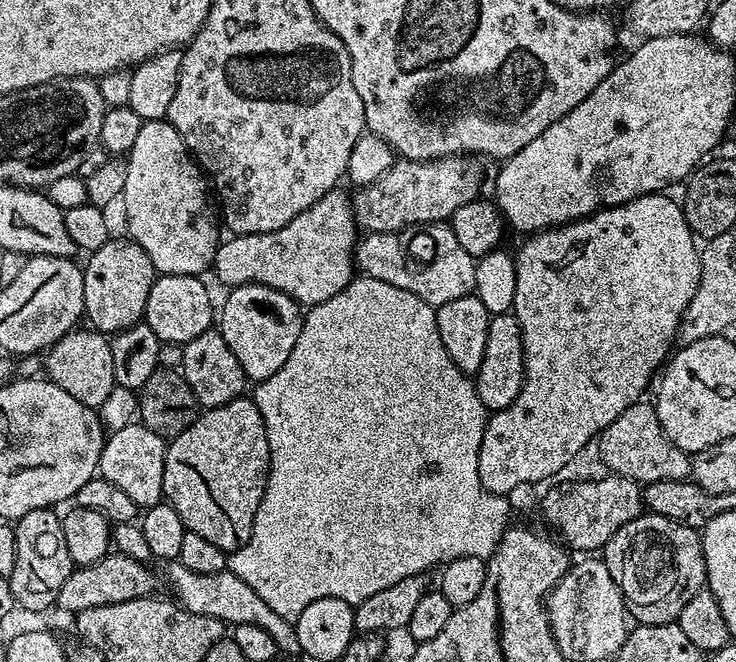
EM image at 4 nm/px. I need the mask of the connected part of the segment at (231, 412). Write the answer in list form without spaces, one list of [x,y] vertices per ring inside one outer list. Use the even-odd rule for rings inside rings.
[[[241,398],[231,400],[217,408],[209,408],[201,411],[200,415],[186,430],[182,430],[182,434],[171,437],[167,441],[164,450],[164,473],[162,474],[162,486],[164,487],[163,499],[174,506],[174,510],[178,510],[178,518],[182,518],[185,529],[194,534],[199,534],[201,538],[206,538],[210,542],[214,542],[214,546],[218,546],[225,552],[231,554],[237,552],[246,541],[252,537],[252,527],[254,526],[254,514],[258,514],[258,506],[264,497],[264,491],[268,485],[268,470],[270,468],[270,442],[266,438],[266,426],[262,422],[262,414],[258,410],[256,403],[250,398]]]

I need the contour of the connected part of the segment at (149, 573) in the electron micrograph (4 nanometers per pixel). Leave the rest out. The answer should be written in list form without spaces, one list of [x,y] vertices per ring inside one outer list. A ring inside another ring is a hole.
[[[113,551],[104,556],[98,562],[87,566],[73,567],[70,578],[62,582],[62,590],[58,594],[56,604],[64,607],[69,614],[75,614],[93,608],[94,606],[106,606],[118,602],[130,602],[138,598],[156,596],[160,580],[156,572],[143,560],[135,560],[126,554]]]

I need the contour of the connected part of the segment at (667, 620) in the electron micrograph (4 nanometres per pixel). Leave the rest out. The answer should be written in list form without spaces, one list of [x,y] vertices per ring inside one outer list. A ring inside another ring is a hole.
[[[651,514],[626,522],[602,549],[606,564],[621,591],[627,615],[636,624],[671,624],[679,621],[686,602],[705,591],[706,562],[697,529]]]

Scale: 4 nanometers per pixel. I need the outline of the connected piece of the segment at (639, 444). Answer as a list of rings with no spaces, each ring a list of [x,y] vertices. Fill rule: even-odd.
[[[641,402],[622,410],[610,426],[606,426],[598,437],[600,460],[609,473],[625,476],[641,484],[653,484],[663,480],[688,480],[692,474],[692,456],[678,450],[662,430],[658,414],[651,403]]]

